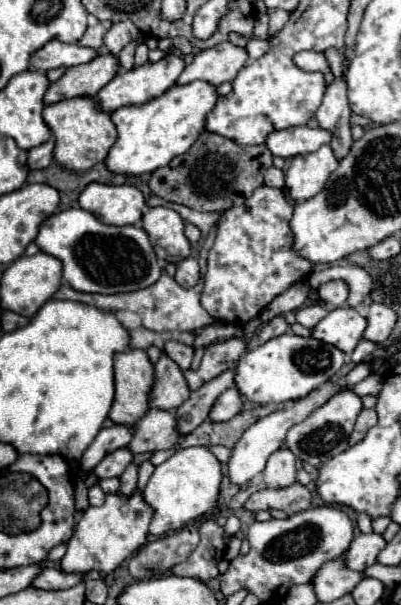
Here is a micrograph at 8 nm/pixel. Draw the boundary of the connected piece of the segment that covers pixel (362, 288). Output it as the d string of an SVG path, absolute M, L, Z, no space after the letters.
M331 266L325 270L315 270L311 274L313 286L319 286L319 284L329 282L329 280L347 282L347 286L349 286L347 306L351 306L351 308L357 308L363 302L363 298L369 294L371 284L373 284L371 276L359 266Z

